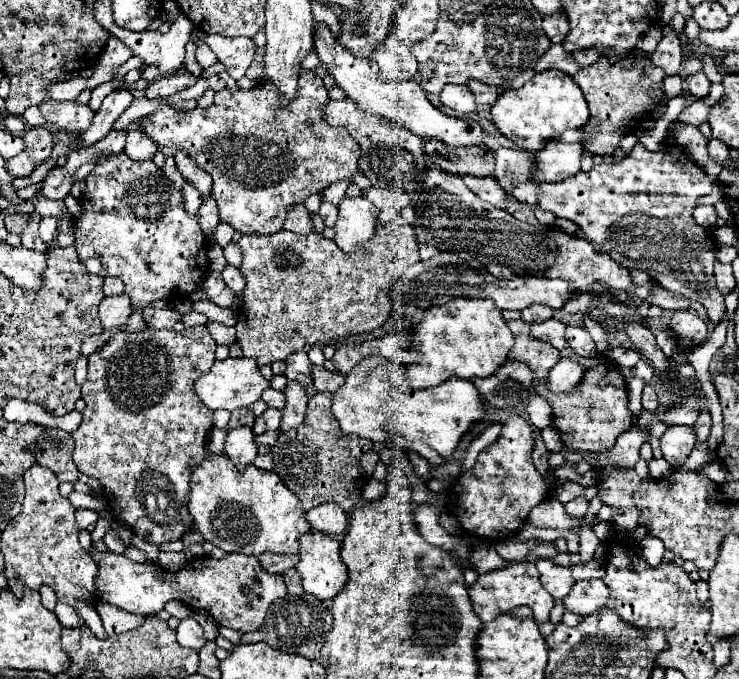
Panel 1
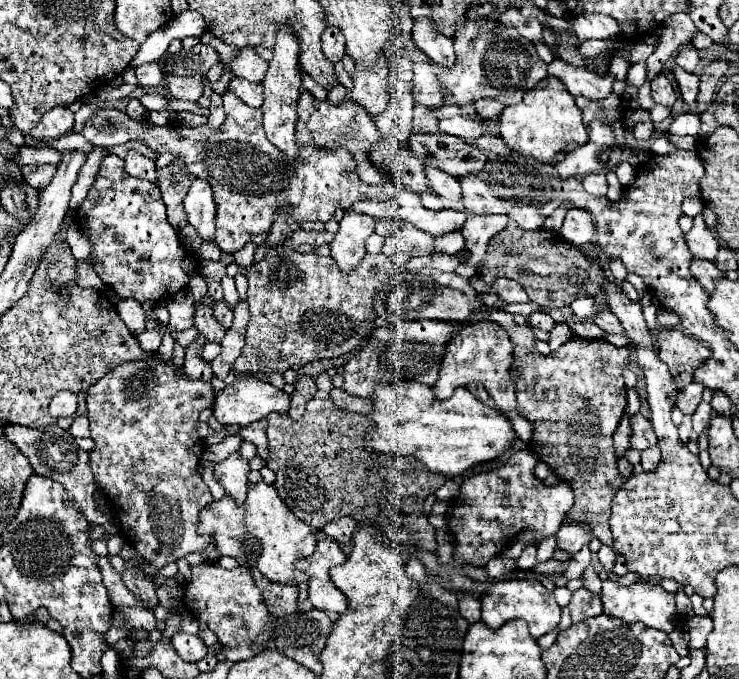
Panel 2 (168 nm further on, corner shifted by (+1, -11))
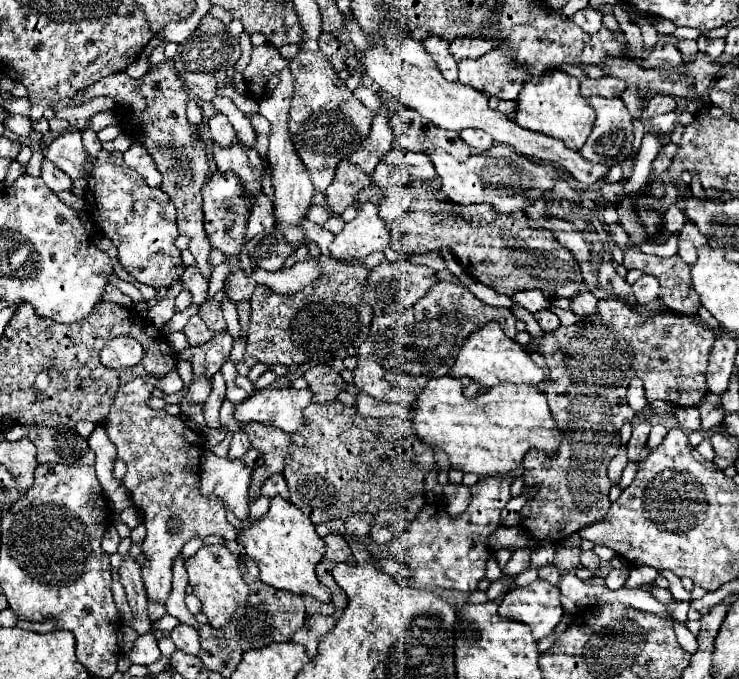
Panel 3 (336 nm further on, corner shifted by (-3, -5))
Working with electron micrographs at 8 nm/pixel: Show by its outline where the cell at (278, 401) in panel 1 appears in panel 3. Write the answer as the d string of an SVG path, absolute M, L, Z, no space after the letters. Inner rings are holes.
M340 401L312 403L304 409L304 429L290 435L292 443L284 461L284 477L288 483L290 501L304 511L314 525L344 519L356 511L368 511L374 517L374 541L388 545L392 537L406 529L408 523L426 505L424 501L424 479L430 471L440 473L440 465L434 461L434 451L422 445L408 419L386 417L372 419L362 417L354 407Z

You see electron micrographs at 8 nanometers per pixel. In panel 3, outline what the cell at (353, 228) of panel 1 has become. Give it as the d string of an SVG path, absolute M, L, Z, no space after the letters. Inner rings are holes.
M362 203L358 215L344 225L330 245L330 255L338 261L364 259L390 245L390 231L378 215L378 205Z

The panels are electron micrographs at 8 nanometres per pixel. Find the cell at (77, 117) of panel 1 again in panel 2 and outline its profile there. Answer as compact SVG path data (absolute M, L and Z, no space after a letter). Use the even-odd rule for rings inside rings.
M304 91L300 95L300 101L298 101L298 125L296 125L298 127L296 129L296 135L298 135L296 139L298 139L298 147L300 147L298 159L284 157L284 153L280 153L266 139L260 109L254 109L254 107L248 107L248 105L240 103L240 99L236 99L236 95L232 95L232 93L226 93L222 99L224 99L224 109L226 109L226 121L218 129L210 129L208 125L186 127L186 125L180 125L180 123L170 123L166 127L158 127L158 125L152 125L148 119L134 121L124 111L118 111L118 109L100 109L86 121L86 127L84 127L82 135L96 147L112 147L112 145L120 145L120 143L138 139L138 141L144 141L146 145L150 145L150 149L154 149L158 153L170 151L170 153L178 155L184 169L192 177L206 179L214 189L214 199L216 199L216 205L218 205L216 243L224 253L236 253L246 243L250 243L254 235L270 231L270 225L272 225L274 215L278 213L280 205L292 205L294 207L292 215L300 223L302 221L328 223L334 217L336 209L350 211L352 205L360 199L388 201L396 193L402 191L402 187L398 183L390 183L388 187L386 185L368 185L368 183L364 183L356 173L356 159L348 151L344 151L342 147L336 147L336 151L320 151L320 149L312 147L312 137L304 129L304 119L308 119L308 111L312 111L312 99L314 99L308 91Z

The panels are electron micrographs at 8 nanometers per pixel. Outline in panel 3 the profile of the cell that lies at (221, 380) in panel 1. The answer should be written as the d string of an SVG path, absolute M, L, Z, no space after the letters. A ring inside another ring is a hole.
M258 389L234 407L234 419L238 423L260 421L294 433L302 427L302 409L310 403L312 393L308 389Z

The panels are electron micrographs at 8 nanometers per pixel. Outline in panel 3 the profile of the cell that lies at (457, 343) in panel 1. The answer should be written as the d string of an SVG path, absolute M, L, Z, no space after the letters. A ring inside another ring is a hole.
M488 321L486 325L478 327L476 333L472 333L466 343L462 345L456 363L450 371L450 377L472 377L478 381L482 389L496 387L500 383L528 383L528 385L538 385L544 379L542 369L532 361L530 353L518 345L514 339L506 337L504 331L500 329L498 321Z

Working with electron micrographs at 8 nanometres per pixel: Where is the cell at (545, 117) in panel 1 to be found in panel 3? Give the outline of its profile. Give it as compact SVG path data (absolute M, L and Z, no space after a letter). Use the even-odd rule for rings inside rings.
M562 71L556 73L542 73L524 83L518 95L516 107L516 123L524 129L532 129L554 139L560 139L568 149L580 149L594 125L594 111L592 107L580 97L580 83L576 77L570 77Z

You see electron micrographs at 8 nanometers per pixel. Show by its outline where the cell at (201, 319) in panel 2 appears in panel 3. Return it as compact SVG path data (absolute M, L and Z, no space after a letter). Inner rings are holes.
M194 315L188 321L188 325L184 327L184 333L186 333L190 345L204 345L204 343L212 341L212 337L214 337L214 331L208 329L208 325L202 321L200 315Z

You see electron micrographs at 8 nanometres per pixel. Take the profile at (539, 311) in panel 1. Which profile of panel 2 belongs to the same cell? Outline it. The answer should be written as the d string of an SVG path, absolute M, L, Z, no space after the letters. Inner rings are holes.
M542 311L532 313L530 323L532 323L532 327L538 327L542 331L552 331L552 327L554 327L554 319L548 313L542 313Z

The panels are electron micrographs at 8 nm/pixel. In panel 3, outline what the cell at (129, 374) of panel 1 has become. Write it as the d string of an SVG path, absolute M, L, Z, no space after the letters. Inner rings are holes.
M152 375L136 377L124 385L120 385L116 399L108 411L108 417L104 419L104 429L110 437L110 441L116 445L116 457L122 459L128 467L122 483L130 491L132 503L136 509L144 515L146 525L146 539L142 543L142 553L146 555L146 563L142 565L142 581L146 587L146 593L150 599L166 601L170 589L172 589L172 563L184 543L188 543L192 537L208 537L208 535L220 535L224 539L236 539L236 529L226 521L224 515L224 503L220 497L204 497L200 493L200 459L204 453L204 437L190 429L180 417L168 415L166 411L156 411L148 405L152 399L152 391L156 389L158 379Z

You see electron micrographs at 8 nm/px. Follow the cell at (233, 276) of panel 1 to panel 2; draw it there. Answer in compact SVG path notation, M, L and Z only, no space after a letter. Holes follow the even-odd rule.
M218 301L218 303L216 303L214 317L216 317L216 321L218 321L220 325L224 325L226 329L230 329L230 327L232 327L232 311L228 309L226 301Z

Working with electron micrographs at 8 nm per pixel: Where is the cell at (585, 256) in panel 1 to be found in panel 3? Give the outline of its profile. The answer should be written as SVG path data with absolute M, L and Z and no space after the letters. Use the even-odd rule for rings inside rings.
M412 183L412 189L416 189L414 201L408 211L400 213L400 221L420 237L424 247L450 249L468 275L508 297L518 289L532 287L542 289L548 299L576 297L584 289L578 261L554 239L552 231L532 229L522 211L516 211L515 215L500 215L489 203L462 207L451 200L434 200L425 204L424 192L436 192L440 188L441 185L434 183Z

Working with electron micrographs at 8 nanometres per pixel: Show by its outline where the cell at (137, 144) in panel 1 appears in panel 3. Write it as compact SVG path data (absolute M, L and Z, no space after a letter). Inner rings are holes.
M132 145L132 147L124 153L124 163L126 163L130 169L138 171L138 173L146 179L146 183L148 183L150 187L158 187L158 185L160 185L160 181L162 181L160 171L156 169L152 157L148 155L148 151L146 151L142 145Z

